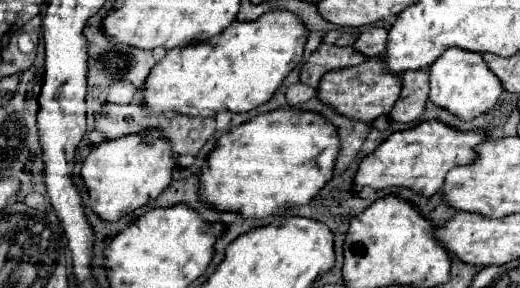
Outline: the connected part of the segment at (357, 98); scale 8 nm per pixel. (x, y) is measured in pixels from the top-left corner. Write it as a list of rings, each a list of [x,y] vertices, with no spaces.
[[[369,58],[359,66],[353,68],[341,68],[327,72],[321,78],[321,84],[317,88],[317,98],[323,104],[329,104],[337,114],[343,114],[351,120],[363,120],[365,124],[373,122],[379,116],[387,116],[397,102],[397,96],[401,92],[401,80],[395,74],[389,74],[383,66],[381,58]]]

